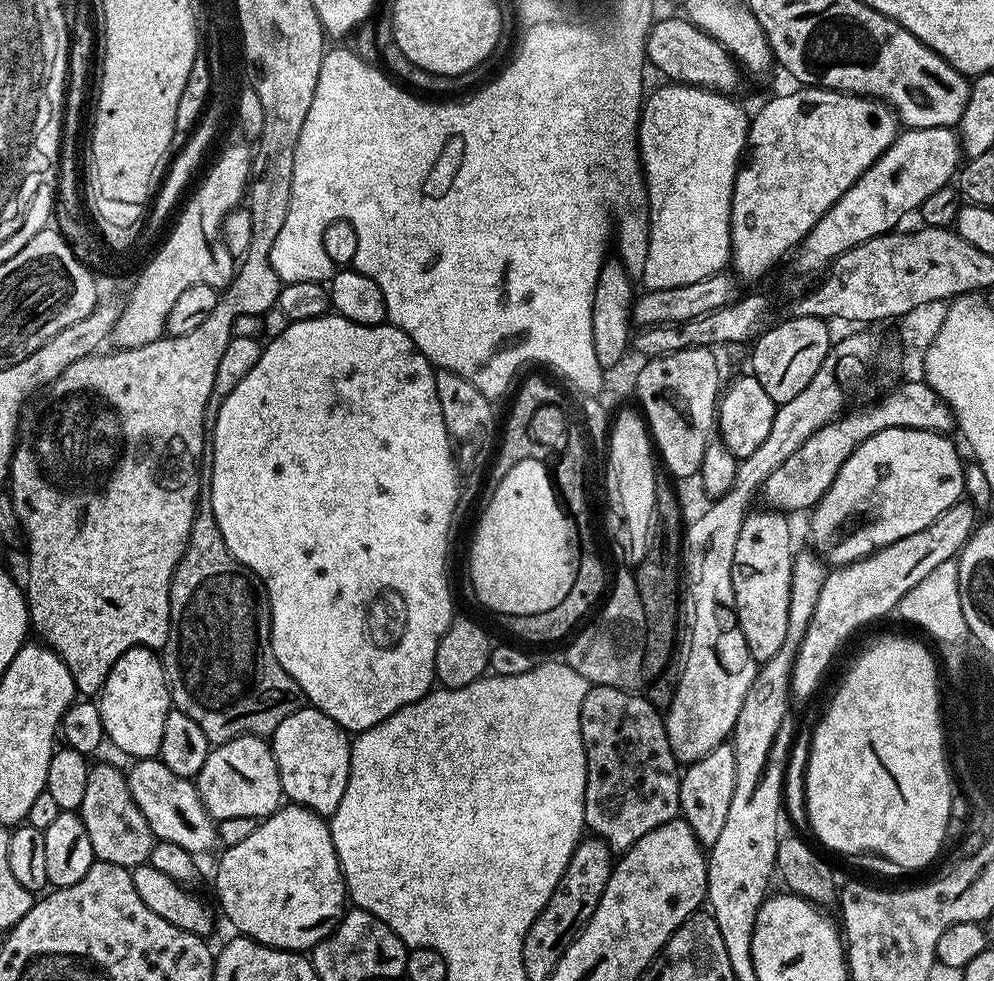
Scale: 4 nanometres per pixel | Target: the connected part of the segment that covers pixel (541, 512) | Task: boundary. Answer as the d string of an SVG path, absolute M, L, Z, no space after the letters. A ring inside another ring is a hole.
M537 458L518 462L499 477L496 489L480 516L476 537L472 540L472 588L476 596L492 612L501 612L504 618L542 614L550 606L558 606L570 586L574 586L578 563L578 544L574 521L556 487L553 473Z

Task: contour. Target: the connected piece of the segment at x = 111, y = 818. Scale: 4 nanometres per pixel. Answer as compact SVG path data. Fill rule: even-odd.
M93 763L88 770L86 794L78 811L86 826L86 834L90 834L90 846L96 860L105 860L129 870L148 863L154 843L150 822L146 822L142 810L138 810L138 802L134 802L130 794L128 777L123 771L119 772L112 764Z

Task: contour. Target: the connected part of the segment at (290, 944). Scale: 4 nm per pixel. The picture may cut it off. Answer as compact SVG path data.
M285 803L272 815L263 817L242 842L224 848L221 853L220 865L216 868L216 892L237 933L271 948L303 953L340 925L340 918L346 911L344 871L340 869L340 859L334 850L329 821L317 812L300 804Z

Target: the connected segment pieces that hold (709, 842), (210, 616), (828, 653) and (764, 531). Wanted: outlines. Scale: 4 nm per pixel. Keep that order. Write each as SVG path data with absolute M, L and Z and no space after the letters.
M731 743L719 744L710 754L698 758L683 769L680 778L679 815L694 830L696 841L705 849L712 848L718 842L718 834L726 822L726 810L730 810L730 798L734 798L734 750Z
M236 337L226 346L222 358L218 358L218 370L214 373L214 386L210 389L210 398L206 398L206 414L202 414L202 458L200 459L200 485L196 499L196 513L190 526L188 544L184 547L182 558L170 582L170 622L172 629L166 646L162 649L164 677L168 680L168 690L175 711L194 718L202 734L206 734L209 745L225 744L239 736L271 737L272 731L285 718L290 718L305 703L304 691L282 670L278 658L274 658L272 649L272 619L268 594L263 583L249 568L239 564L228 553L214 519L212 509L212 463L214 462L214 426L222 402L250 374L250 369L258 363L261 341L254 337Z
M968 502L950 506L950 510L938 514L938 518L934 518L926 530L918 530L918 534L906 534L906 538L898 538L898 542L880 548L852 564L833 567L825 575L822 591L818 593L818 606L814 606L814 618L810 618L792 663L790 696L793 701L808 700L819 690L836 651L859 628L882 619L887 612L891 613L900 599L914 590L922 578L926 578L926 574L942 566L942 562L959 557L965 542L972 535L972 514L974 508Z
M775 510L763 511L749 511L742 522L732 567L736 617L746 638L746 646L757 662L774 658L774 654L782 650L782 642L786 642L786 626L790 626L790 586L794 559L789 517Z

